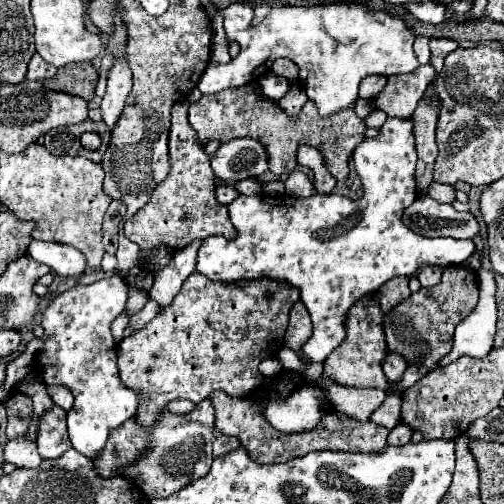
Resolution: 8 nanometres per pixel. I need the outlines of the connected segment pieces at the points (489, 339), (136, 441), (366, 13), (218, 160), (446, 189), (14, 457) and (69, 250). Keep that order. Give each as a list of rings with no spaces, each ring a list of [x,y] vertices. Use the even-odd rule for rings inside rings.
[[[491,271],[477,273],[479,285],[479,301],[477,307],[455,327],[453,333],[453,349],[439,361],[439,367],[445,367],[457,361],[463,355],[469,357],[485,357],[493,349],[495,321],[497,321],[497,305],[495,305],[495,279]]]
[[[205,399],[197,403],[187,415],[175,415],[167,407],[161,411],[155,427],[143,427],[137,421],[127,421],[111,431],[105,449],[93,459],[95,471],[103,477],[129,477],[149,499],[161,499],[177,493],[187,483],[205,477],[213,457],[211,457],[211,433],[213,433],[215,409],[211,401]]]
[[[233,3],[223,11],[223,29],[225,35],[241,45],[241,53],[225,65],[209,65],[199,81],[201,93],[219,93],[229,87],[247,85],[257,81],[257,77],[271,71],[271,65],[279,57],[291,59],[299,67],[299,81],[305,87],[309,101],[315,103],[319,115],[335,115],[339,111],[349,109],[357,101],[357,89],[363,77],[367,75],[399,75],[411,73],[419,67],[419,61],[413,53],[415,35],[409,27],[405,27],[401,17],[393,17],[385,11],[371,11],[365,5],[319,5],[319,7],[273,7],[269,15],[255,27],[251,27],[253,7],[247,3]]]
[[[233,139],[211,155],[211,169],[221,181],[241,181],[267,171],[267,149],[255,139]]]
[[[431,183],[429,185],[429,191],[427,191],[429,197],[433,197],[435,201],[439,203],[451,203],[455,199],[455,189],[451,185],[441,185],[441,183]]]
[[[15,437],[5,445],[3,457],[7,463],[15,463],[17,467],[27,467],[27,469],[35,469],[39,467],[42,458],[37,453],[37,445],[33,439],[29,437]]]
[[[33,239],[29,245],[29,255],[39,263],[49,265],[51,271],[61,277],[77,277],[81,273],[79,251],[75,251],[73,247]]]

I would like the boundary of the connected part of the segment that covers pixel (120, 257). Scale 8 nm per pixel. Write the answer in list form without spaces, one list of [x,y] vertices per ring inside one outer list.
[[[122,221],[119,225],[119,245],[117,249],[117,261],[119,261],[119,265],[117,265],[117,271],[129,271],[131,267],[135,267],[133,261],[135,261],[135,257],[137,257],[137,253],[139,253],[139,245],[131,243],[131,241],[125,237],[123,225],[124,222]]]

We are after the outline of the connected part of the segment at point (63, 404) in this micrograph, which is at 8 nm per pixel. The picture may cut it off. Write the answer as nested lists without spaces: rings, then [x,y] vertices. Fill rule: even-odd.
[[[47,387],[49,397],[61,409],[69,409],[69,391],[65,387]]]

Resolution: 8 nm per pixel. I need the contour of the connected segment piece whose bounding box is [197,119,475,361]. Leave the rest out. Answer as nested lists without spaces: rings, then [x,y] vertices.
[[[387,119],[377,137],[365,137],[355,147],[351,159],[363,184],[361,199],[239,195],[227,207],[237,235],[233,239],[207,237],[197,257],[197,271],[213,281],[267,277],[297,287],[313,321],[313,361],[325,361],[345,339],[347,311],[363,295],[377,291],[393,277],[413,277],[427,265],[461,265],[475,251],[469,239],[421,237],[401,223],[403,209],[417,199],[417,149],[411,119]]]

